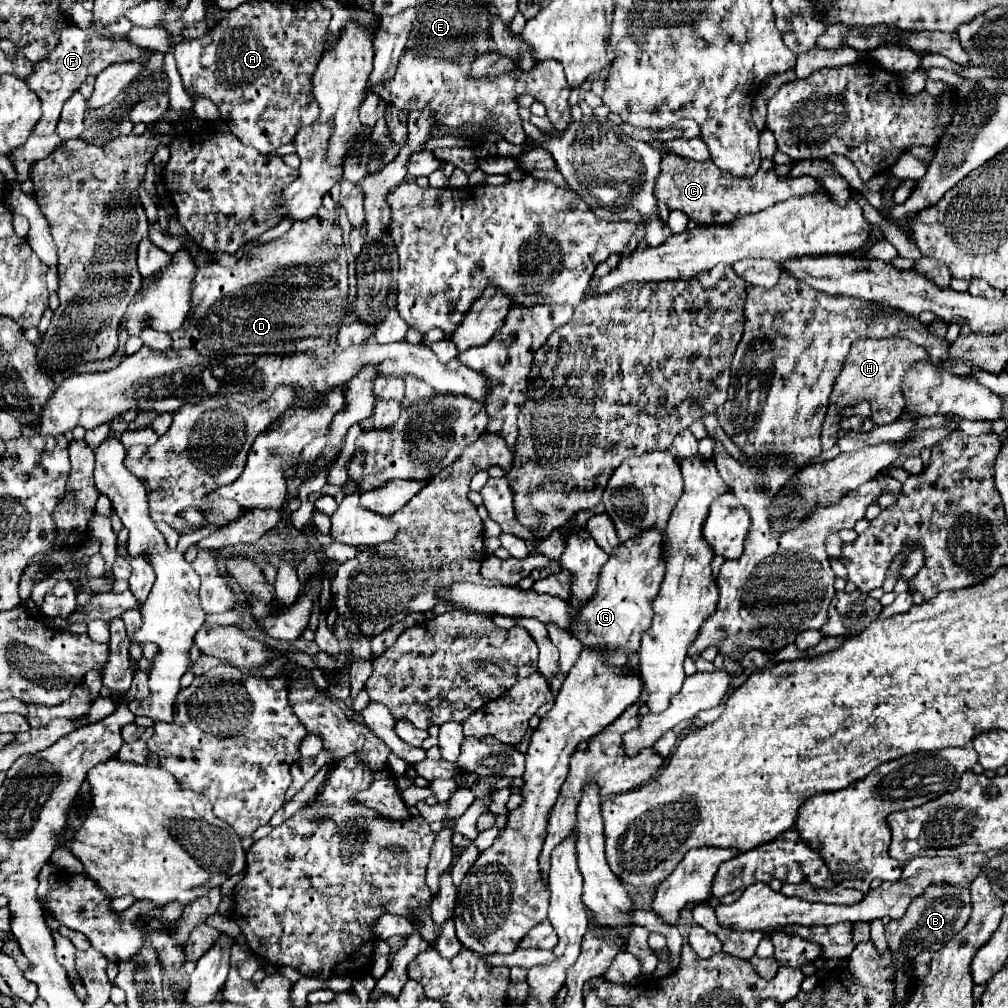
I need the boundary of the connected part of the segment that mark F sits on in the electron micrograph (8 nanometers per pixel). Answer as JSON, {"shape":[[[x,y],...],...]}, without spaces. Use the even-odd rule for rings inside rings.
{"shape":[[[64,26],[60,30],[58,46],[42,62],[34,64],[34,74],[28,78],[30,88],[38,94],[40,102],[42,102],[42,118],[38,120],[38,126],[34,128],[34,132],[40,136],[54,134],[64,102],[80,88],[80,84],[88,76],[100,74],[110,64],[138,58],[138,54],[142,54],[142,48],[138,48],[126,40],[110,40],[110,38],[104,38],[90,30],[80,30],[78,26]]]}

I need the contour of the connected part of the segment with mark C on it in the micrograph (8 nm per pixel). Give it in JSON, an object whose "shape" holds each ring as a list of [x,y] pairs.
{"shape":[[[668,152],[662,158],[662,172],[656,180],[654,194],[658,200],[664,200],[670,210],[682,210],[690,220],[698,220],[704,224],[726,224],[726,222],[732,222],[734,218],[760,212],[790,196],[814,194],[818,190],[820,190],[820,184],[812,176],[788,178],[788,176],[778,176],[774,170],[768,170],[768,172],[758,170],[750,178],[736,178],[728,172],[718,170],[712,160],[694,162]]]}

